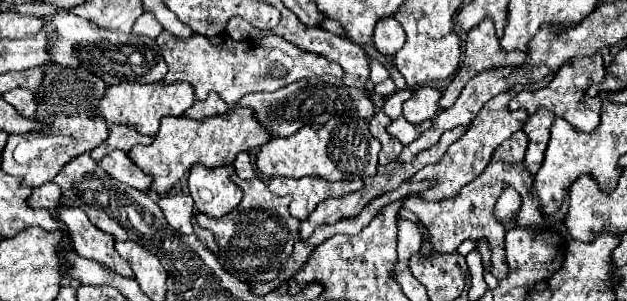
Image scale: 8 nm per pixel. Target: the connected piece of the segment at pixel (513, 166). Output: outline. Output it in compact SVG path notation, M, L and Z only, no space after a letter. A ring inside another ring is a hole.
M521 130L519 134L513 134L503 146L499 146L499 150L493 154L491 162L487 164L487 170L483 170L483 174L479 178L475 178L471 184L467 184L459 196L447 200L447 202L423 202L421 198L415 198L413 194L407 196L403 200L403 208L411 210L417 220L429 230L431 234L431 244L435 246L437 252L441 254L453 254L457 252L459 244L465 240L479 240L479 238L487 238L491 252L493 252L493 268L491 274L497 276L499 280L503 280L507 276L507 264L505 264L505 226L503 222L499 222L495 218L495 202L499 200L501 192L511 184L519 194L521 194L521 208L515 214L515 226L521 228L529 228L529 230L545 230L545 218L539 212L537 202L529 196L529 188L533 184L533 176L531 172L527 172L525 168L525 152L527 152L527 144L529 138L527 134Z

